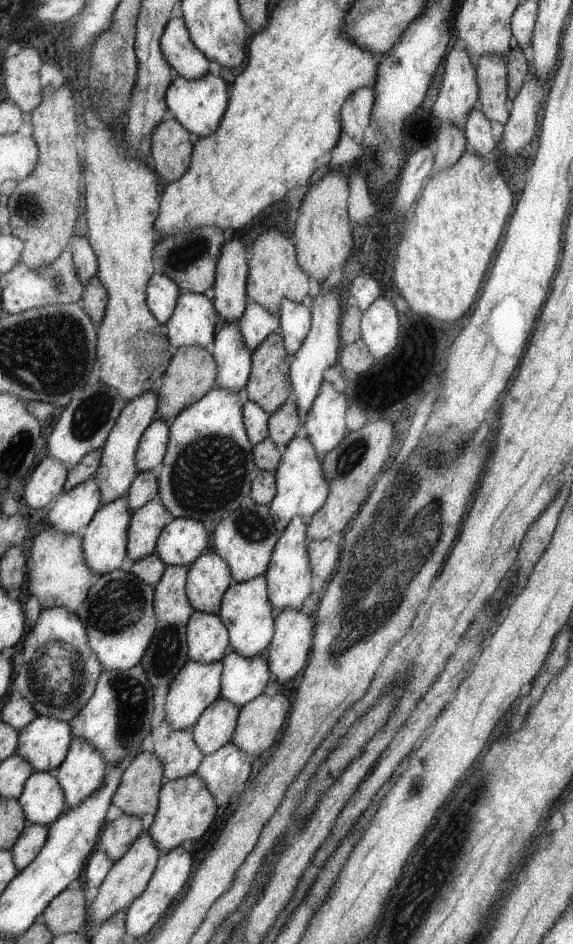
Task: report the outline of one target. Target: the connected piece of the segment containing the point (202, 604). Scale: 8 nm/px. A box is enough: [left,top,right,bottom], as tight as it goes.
[187,553,234,615]

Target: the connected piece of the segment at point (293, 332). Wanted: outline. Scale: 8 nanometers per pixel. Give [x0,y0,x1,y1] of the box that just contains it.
[278,299,310,356]

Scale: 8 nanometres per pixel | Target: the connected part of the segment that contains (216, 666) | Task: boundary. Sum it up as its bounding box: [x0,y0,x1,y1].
[165,659,223,729]

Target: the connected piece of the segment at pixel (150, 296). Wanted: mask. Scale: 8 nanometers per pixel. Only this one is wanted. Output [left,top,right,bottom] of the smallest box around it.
[147,274,179,324]

